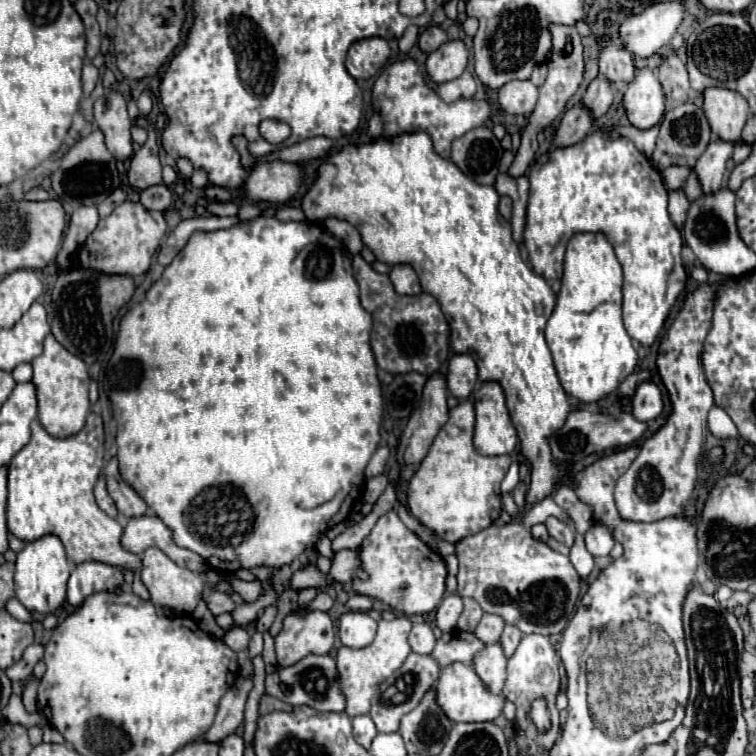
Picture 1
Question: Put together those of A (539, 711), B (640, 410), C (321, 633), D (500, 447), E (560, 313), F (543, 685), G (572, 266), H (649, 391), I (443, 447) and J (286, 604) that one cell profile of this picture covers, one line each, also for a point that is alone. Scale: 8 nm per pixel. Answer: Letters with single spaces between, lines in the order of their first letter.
A
B H
C
D
E G
F
I
J

